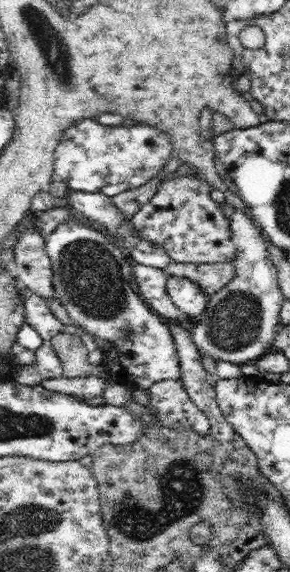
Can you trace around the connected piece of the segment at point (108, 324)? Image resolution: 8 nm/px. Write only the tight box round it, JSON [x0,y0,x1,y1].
[45,220,180,389]

